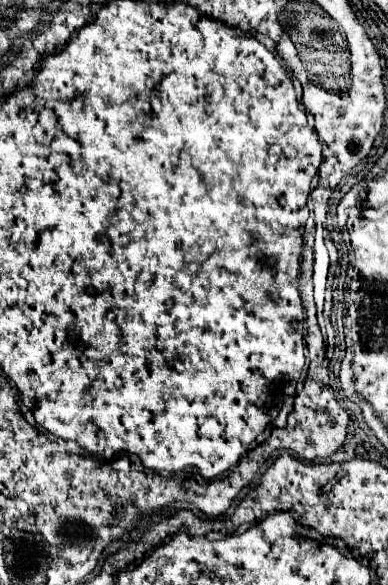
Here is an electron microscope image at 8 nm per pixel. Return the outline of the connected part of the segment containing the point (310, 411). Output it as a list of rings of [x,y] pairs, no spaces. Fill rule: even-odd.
[[[312,353],[310,355],[310,367],[308,367],[308,377],[304,381],[304,389],[296,395],[294,399],[294,411],[292,417],[288,419],[288,425],[284,429],[274,429],[272,439],[276,449],[286,449],[294,453],[300,459],[314,461],[318,457],[330,457],[336,449],[344,445],[346,439],[346,427],[348,427],[348,413],[342,409],[342,405],[336,401],[334,392],[340,392],[340,386],[330,386],[328,383],[328,367],[331,380],[337,383],[338,372],[341,362],[333,361],[328,366],[328,355],[326,353]]]

